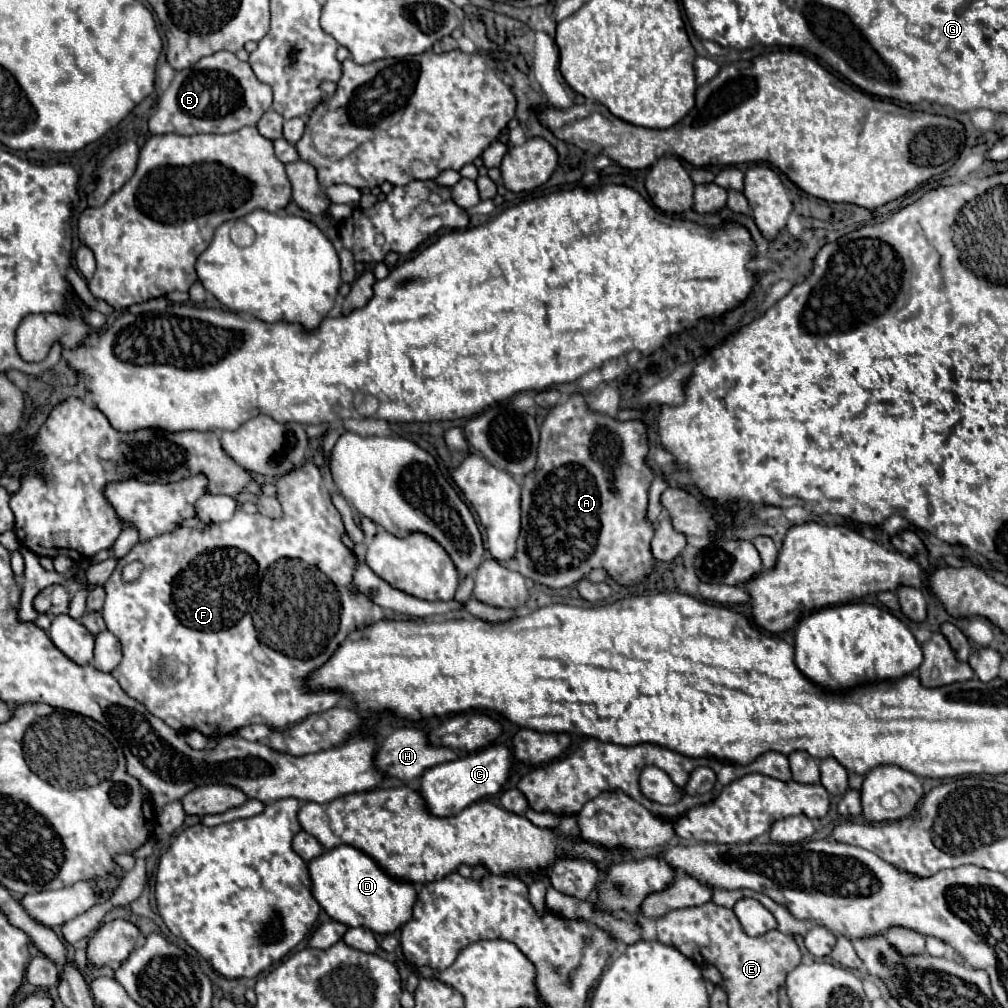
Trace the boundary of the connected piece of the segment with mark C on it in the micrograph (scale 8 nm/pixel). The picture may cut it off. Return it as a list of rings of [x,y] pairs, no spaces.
[[[493,744],[475,754],[467,754],[467,756],[461,756],[459,760],[445,762],[445,764],[425,770],[425,774],[421,776],[423,784],[421,784],[419,792],[425,798],[431,814],[441,816],[441,818],[455,816],[469,804],[473,804],[485,796],[497,794],[501,790],[501,786],[509,780],[511,768],[513,768],[511,748],[505,744]]]

